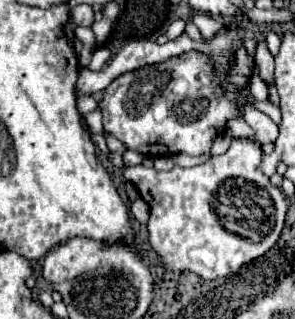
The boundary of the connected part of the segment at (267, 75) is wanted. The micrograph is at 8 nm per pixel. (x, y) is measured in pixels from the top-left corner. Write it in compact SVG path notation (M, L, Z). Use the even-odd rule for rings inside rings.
M258 41L256 45L256 63L260 67L260 77L266 81L266 83L274 83L274 57L272 53L268 51L268 45L266 41Z

